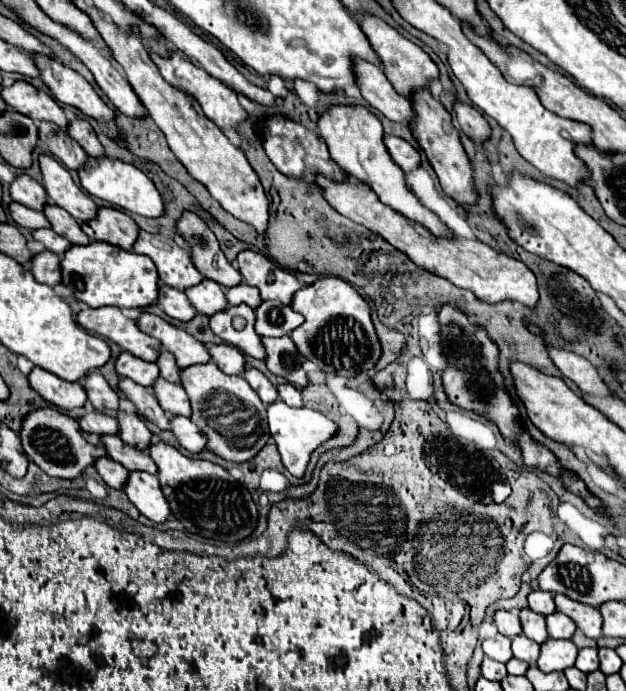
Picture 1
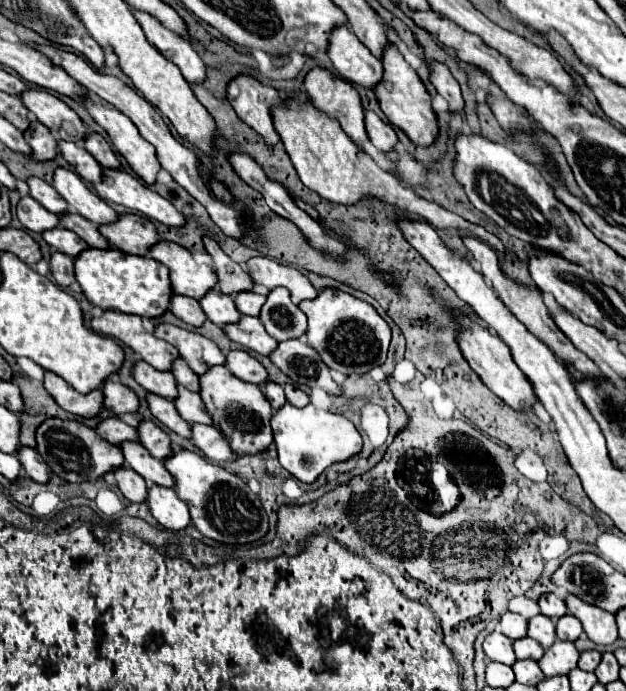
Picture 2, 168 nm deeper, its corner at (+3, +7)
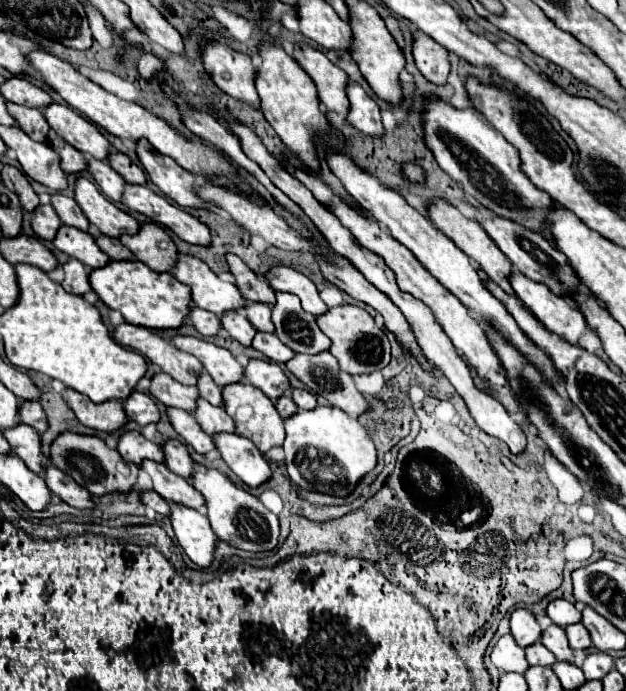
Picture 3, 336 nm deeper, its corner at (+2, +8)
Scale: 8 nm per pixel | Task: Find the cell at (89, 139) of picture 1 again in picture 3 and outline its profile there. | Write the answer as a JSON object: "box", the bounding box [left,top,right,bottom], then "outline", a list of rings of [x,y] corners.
{"box":[106,152,146,184],"outline":[[[112,152],[108,154],[108,160],[106,160],[126,182],[130,184],[146,184],[146,178],[144,178],[144,172],[140,166],[136,166],[126,154],[122,152]]]}

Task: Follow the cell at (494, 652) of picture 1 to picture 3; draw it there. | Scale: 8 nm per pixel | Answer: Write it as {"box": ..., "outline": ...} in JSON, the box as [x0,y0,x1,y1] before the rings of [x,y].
{"box":[490,634,530,674],"outline":[[[504,634],[496,642],[496,646],[492,648],[490,660],[502,672],[518,672],[518,674],[524,674],[526,668],[530,666],[526,662],[526,658],[524,658],[524,648],[520,648],[510,634]]]}

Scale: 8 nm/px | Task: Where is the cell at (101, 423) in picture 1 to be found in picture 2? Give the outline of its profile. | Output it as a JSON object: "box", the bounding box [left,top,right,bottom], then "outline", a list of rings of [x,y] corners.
{"box":[97,417,139,447],"outline":[[[117,417],[101,421],[99,427],[97,427],[97,433],[99,433],[103,439],[107,439],[111,445],[117,445],[117,447],[123,445],[125,441],[135,441],[135,443],[139,443],[139,433],[137,433],[137,429],[129,427],[127,423],[123,423],[123,421],[117,419]]]}

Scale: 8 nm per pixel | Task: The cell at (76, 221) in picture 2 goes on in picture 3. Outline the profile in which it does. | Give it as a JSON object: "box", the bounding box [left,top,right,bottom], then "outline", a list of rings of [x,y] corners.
{"box":[94,234,132,260],"outline":[[[100,234],[100,236],[94,236],[94,240],[96,240],[98,248],[102,252],[106,252],[112,260],[130,260],[132,258],[132,254],[120,244],[118,238],[108,238],[108,236]]]}

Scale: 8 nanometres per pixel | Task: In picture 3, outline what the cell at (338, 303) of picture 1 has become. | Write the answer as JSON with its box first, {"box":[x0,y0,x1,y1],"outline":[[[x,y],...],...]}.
{"box":[316,304,390,374],"outline":[[[342,304],[342,306],[328,308],[324,316],[316,316],[316,322],[318,322],[318,328],[332,340],[330,352],[336,356],[340,370],[348,374],[366,374],[388,366],[390,362],[388,336],[382,328],[376,326],[374,318],[366,310],[352,304]]]}

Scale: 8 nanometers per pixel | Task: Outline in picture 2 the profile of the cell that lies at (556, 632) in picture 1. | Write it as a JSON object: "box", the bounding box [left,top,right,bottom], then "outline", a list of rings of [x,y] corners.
{"box":[557,615,583,641],"outline":[[[567,615],[567,617],[561,617],[559,621],[557,621],[557,637],[561,639],[561,641],[577,641],[579,639],[579,635],[583,633],[583,627],[579,625],[579,621],[577,621],[577,617],[571,617],[571,615]]]}

